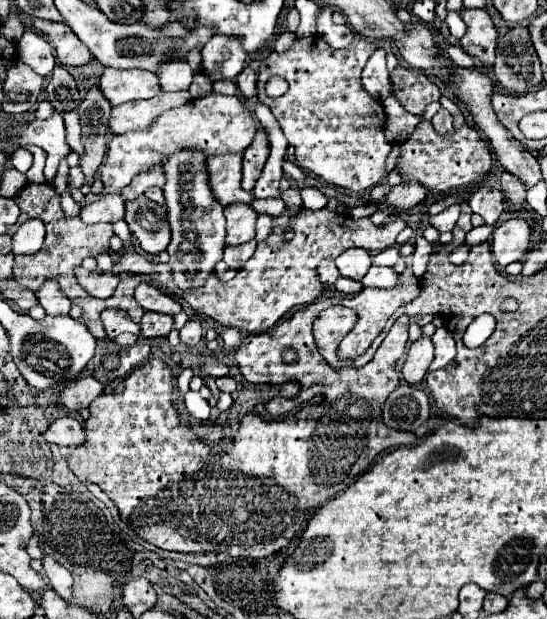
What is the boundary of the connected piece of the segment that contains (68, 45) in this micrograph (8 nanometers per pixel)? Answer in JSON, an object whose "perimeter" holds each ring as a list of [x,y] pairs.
{"perimeter":[[[36,20],[34,28],[38,32],[42,32],[52,42],[52,46],[56,48],[60,64],[64,64],[64,66],[84,66],[92,60],[90,50],[78,40],[78,36],[74,36],[74,32],[70,32],[70,26],[66,26],[62,22]]]}

